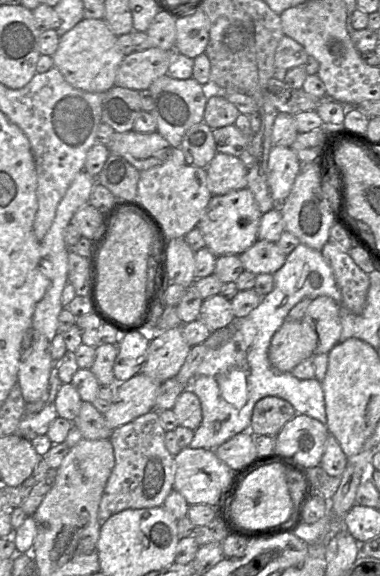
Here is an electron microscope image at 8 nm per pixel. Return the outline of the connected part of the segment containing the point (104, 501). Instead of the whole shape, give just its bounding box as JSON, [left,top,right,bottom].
[98,410,176,525]

